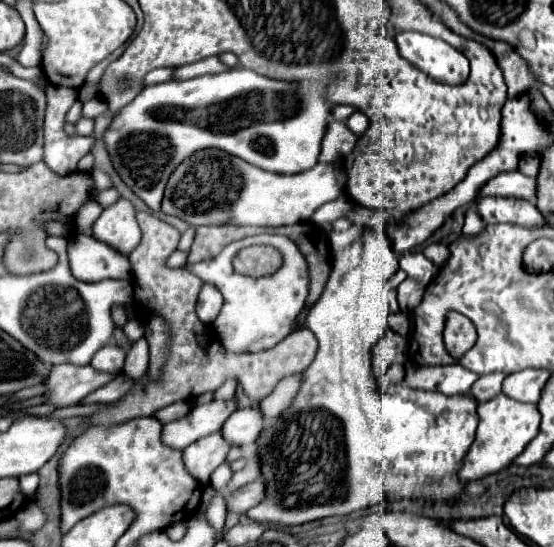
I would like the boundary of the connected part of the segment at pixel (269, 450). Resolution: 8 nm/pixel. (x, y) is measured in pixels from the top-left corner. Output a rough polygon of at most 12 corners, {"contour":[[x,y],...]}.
{"contour":[[338,253],[318,351],[258,441],[264,525],[460,503],[470,395],[382,393],[398,269]]}

